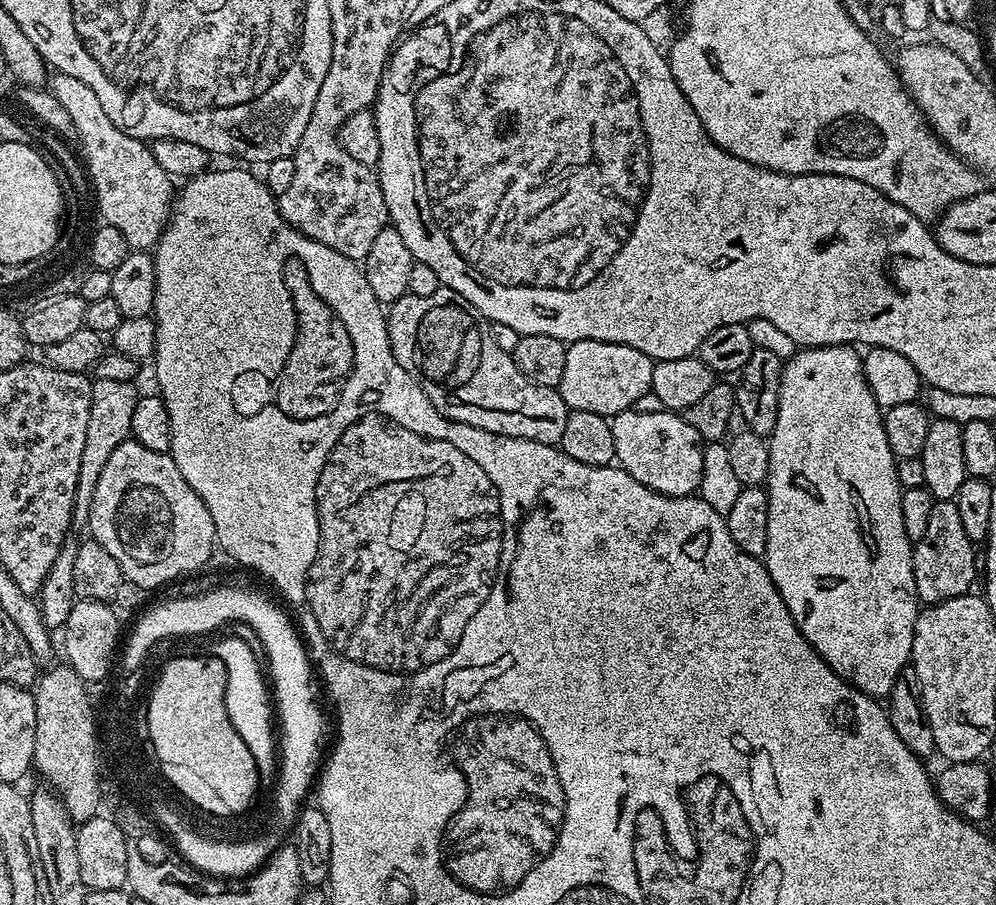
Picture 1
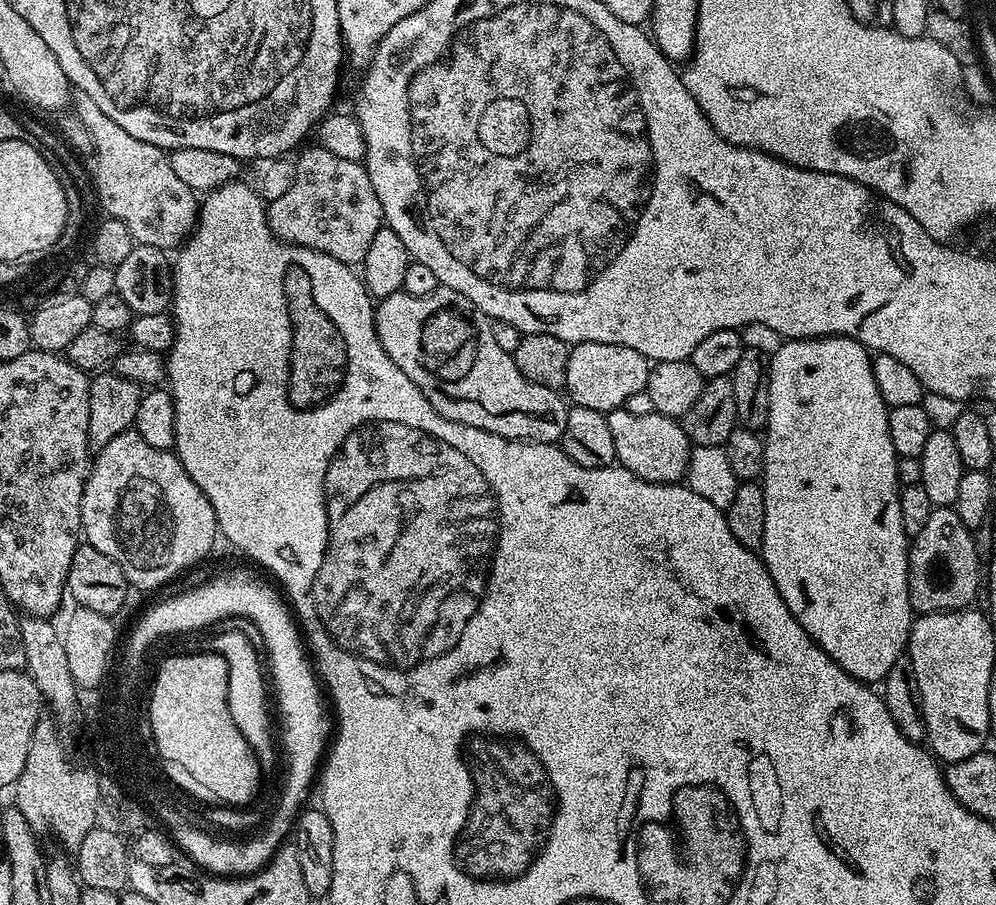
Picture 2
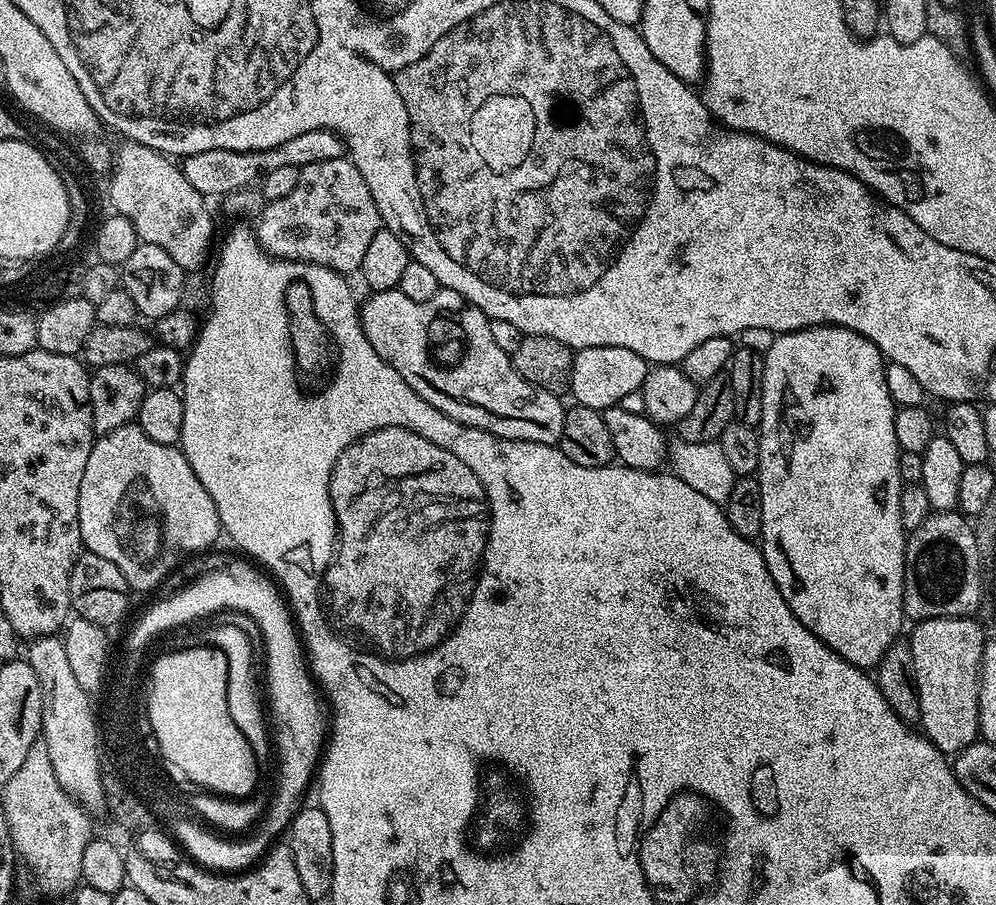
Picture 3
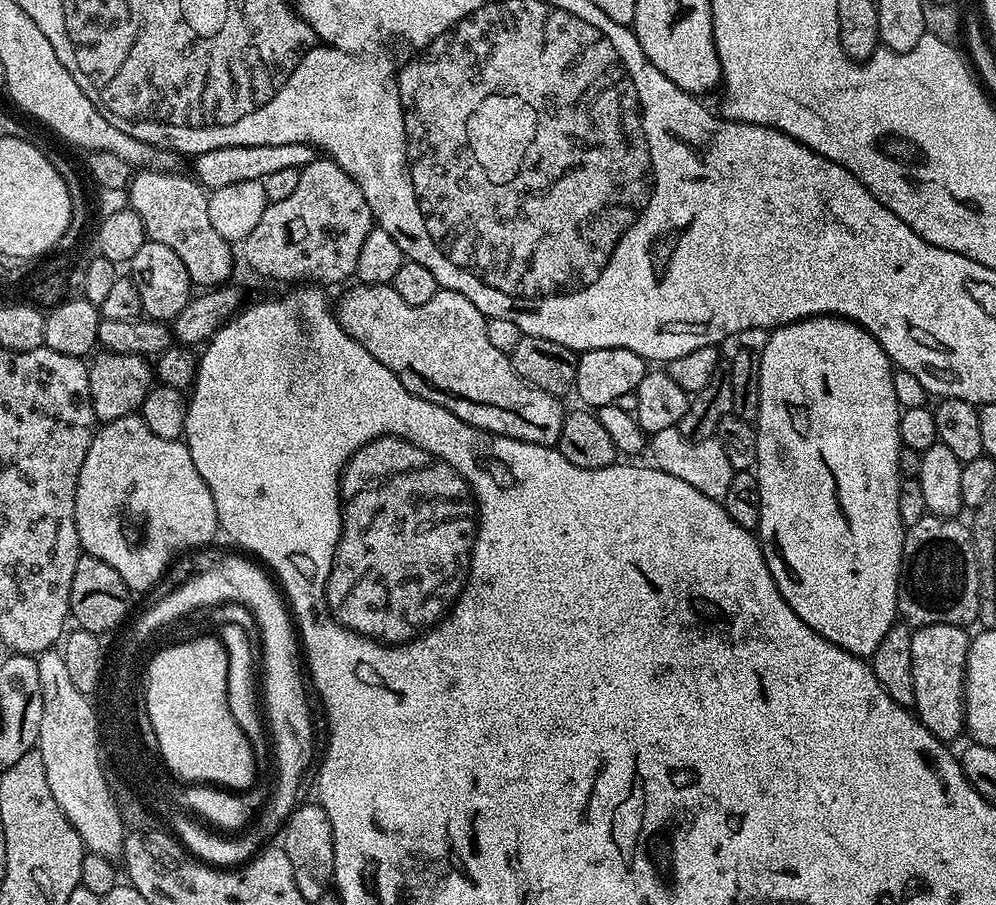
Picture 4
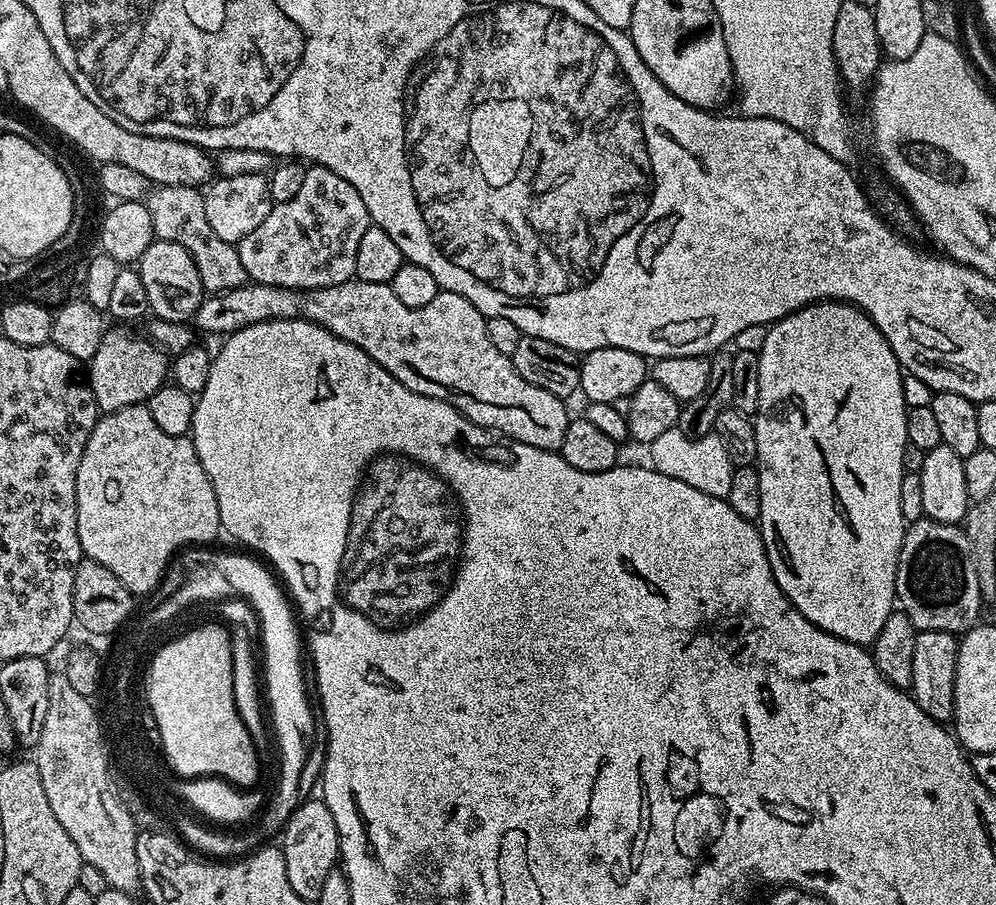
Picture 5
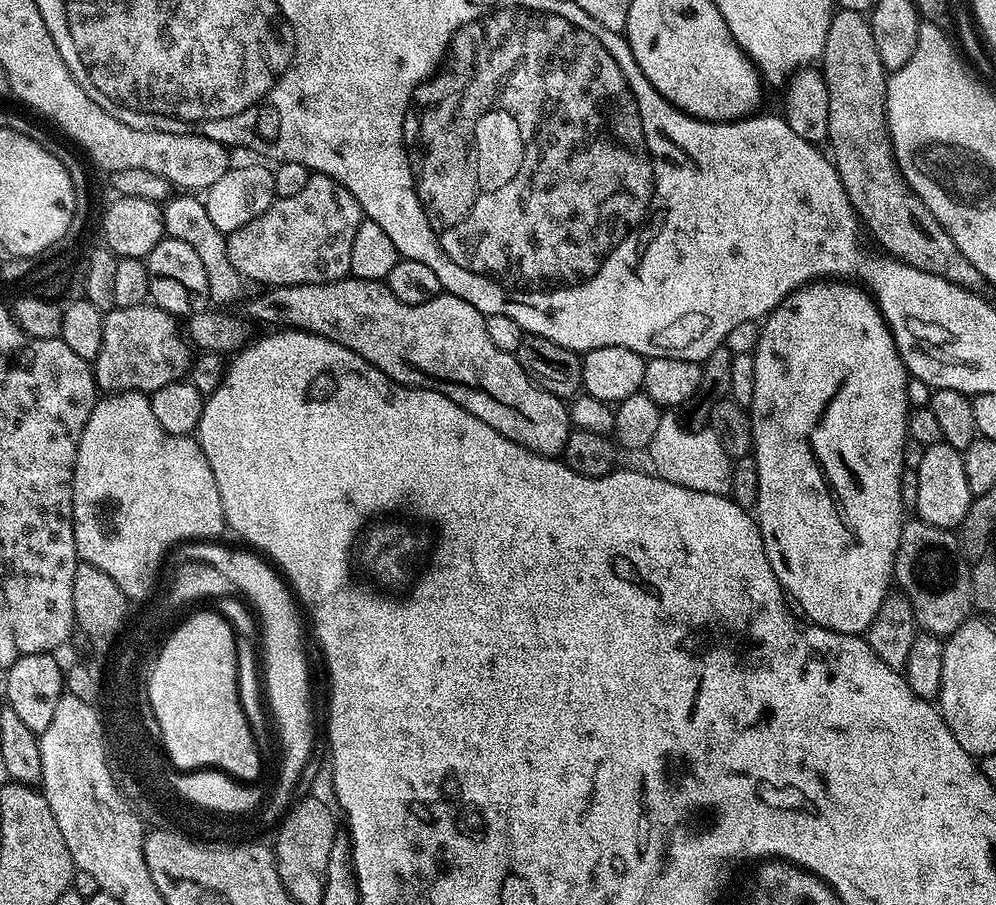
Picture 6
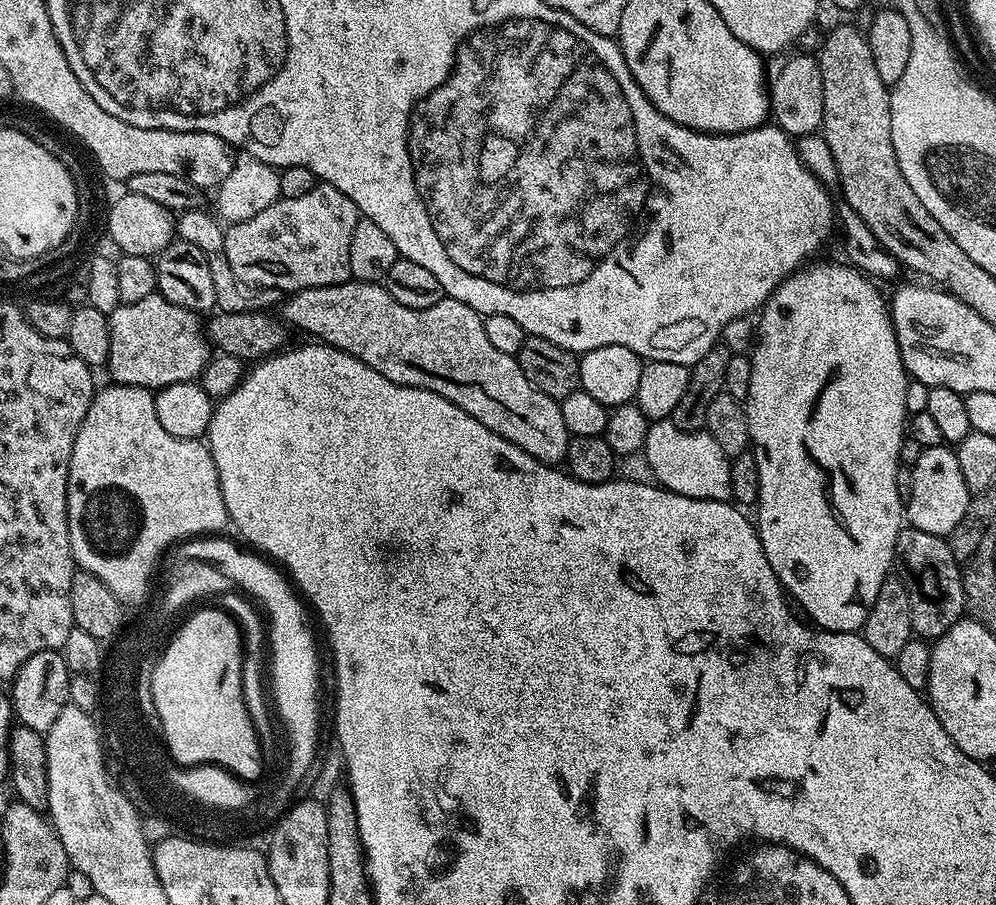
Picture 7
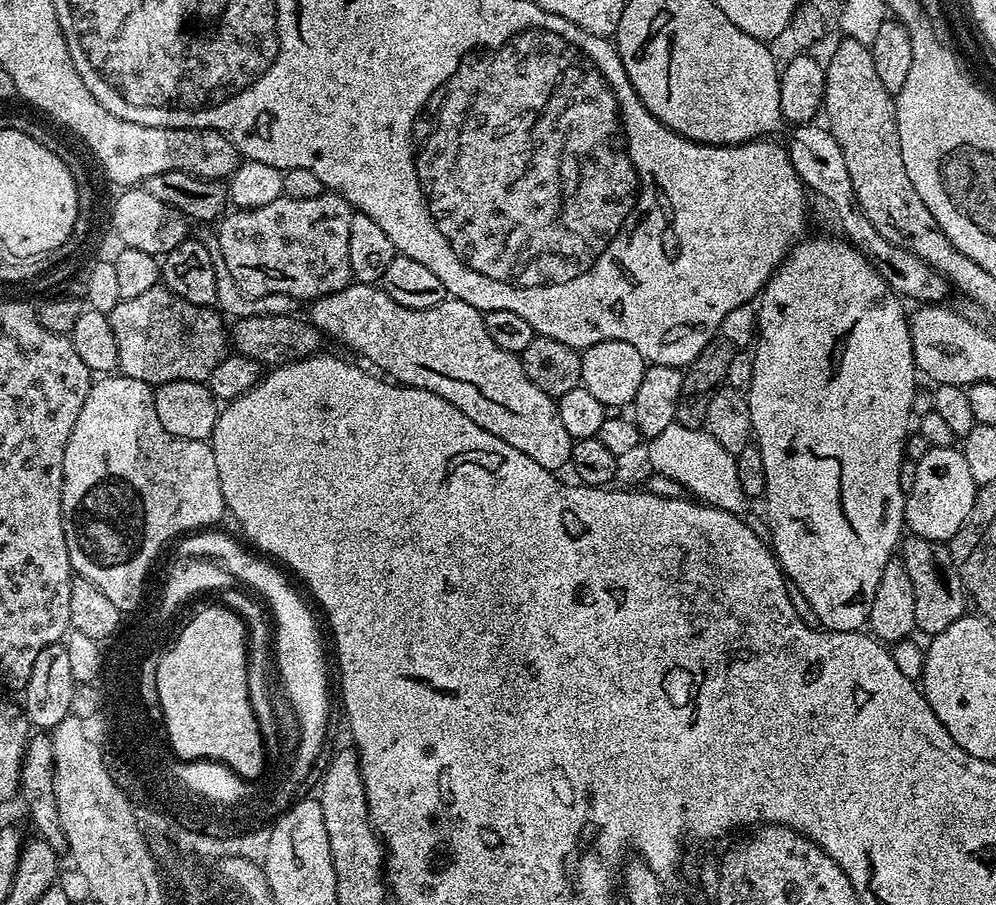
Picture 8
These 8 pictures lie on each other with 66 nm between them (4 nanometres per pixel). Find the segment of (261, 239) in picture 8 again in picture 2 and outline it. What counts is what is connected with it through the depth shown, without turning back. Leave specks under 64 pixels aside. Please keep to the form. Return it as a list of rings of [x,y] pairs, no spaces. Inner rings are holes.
[[[311,146],[296,160],[294,186],[267,205],[268,225],[280,240],[338,258],[349,266],[363,265],[374,234],[384,224],[382,202],[374,194],[370,174],[361,162],[346,162],[338,154]]]

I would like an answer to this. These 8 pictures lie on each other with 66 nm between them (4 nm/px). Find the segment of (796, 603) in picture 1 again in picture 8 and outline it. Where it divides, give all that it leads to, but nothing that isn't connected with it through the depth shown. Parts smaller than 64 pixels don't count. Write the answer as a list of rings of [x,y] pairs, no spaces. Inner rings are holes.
[[[812,236],[801,239],[799,242],[792,245],[784,261],[779,264],[773,272],[772,277],[764,283],[764,290],[758,297],[758,311],[756,314],[756,323],[758,325],[758,335],[754,341],[754,355],[752,357],[752,365],[754,366],[754,374],[752,375],[752,387],[747,389],[746,395],[748,405],[750,406],[750,422],[752,423],[752,434],[754,443],[759,448],[762,454],[762,466],[766,466],[766,486],[762,503],[768,511],[768,532],[772,535],[770,539],[770,547],[776,561],[780,563],[780,569],[784,572],[785,577],[790,581],[791,587],[800,591],[807,602],[810,602],[810,607],[820,619],[819,627],[829,632],[859,632],[868,623],[868,615],[870,614],[870,606],[874,602],[874,598],[878,594],[878,582],[882,582],[882,570],[886,570],[886,562],[890,562],[894,558],[894,553],[897,551],[898,545],[901,543],[902,535],[906,525],[904,523],[904,502],[906,494],[898,486],[898,478],[900,477],[900,466],[905,463],[904,441],[910,435],[908,429],[908,419],[913,419],[911,402],[914,401],[915,392],[918,389],[916,376],[918,377],[918,369],[916,367],[916,359],[912,353],[912,339],[910,338],[910,330],[908,329],[909,317],[904,316],[904,308],[901,297],[897,293],[889,289],[888,283],[882,278],[882,274],[877,270],[872,261],[858,251],[854,245],[848,243],[847,239],[839,238],[835,240],[832,236]]]

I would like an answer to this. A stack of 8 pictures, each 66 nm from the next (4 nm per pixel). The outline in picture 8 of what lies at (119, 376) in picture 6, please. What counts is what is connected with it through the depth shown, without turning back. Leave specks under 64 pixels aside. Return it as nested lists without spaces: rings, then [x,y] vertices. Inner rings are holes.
[[[163,286],[146,290],[142,294],[138,294],[138,298],[120,299],[118,306],[114,306],[114,310],[110,310],[106,315],[110,326],[114,330],[114,338],[118,341],[119,371],[130,378],[138,378],[138,382],[146,382],[153,386],[159,386],[166,382],[178,382],[179,380],[199,380],[204,382],[207,381],[208,375],[214,370],[214,366],[218,366],[218,362],[222,362],[230,352],[230,332],[226,324],[224,328],[225,317],[215,307],[199,308],[194,306],[190,302],[186,302],[186,298],[178,298],[178,294],[174,294],[170,289]]]

